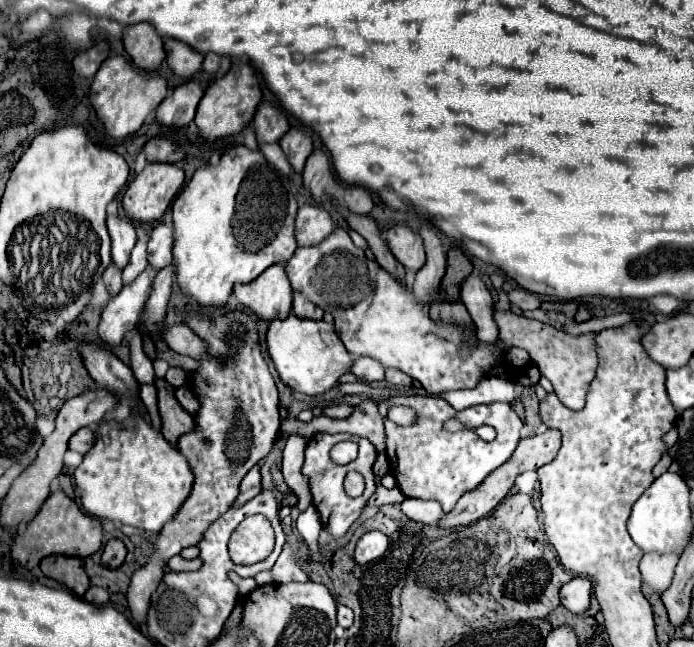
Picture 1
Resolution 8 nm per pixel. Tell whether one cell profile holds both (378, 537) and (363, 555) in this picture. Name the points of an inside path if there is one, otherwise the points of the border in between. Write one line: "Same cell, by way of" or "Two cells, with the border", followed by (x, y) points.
Same cell, by way of (372, 547)

